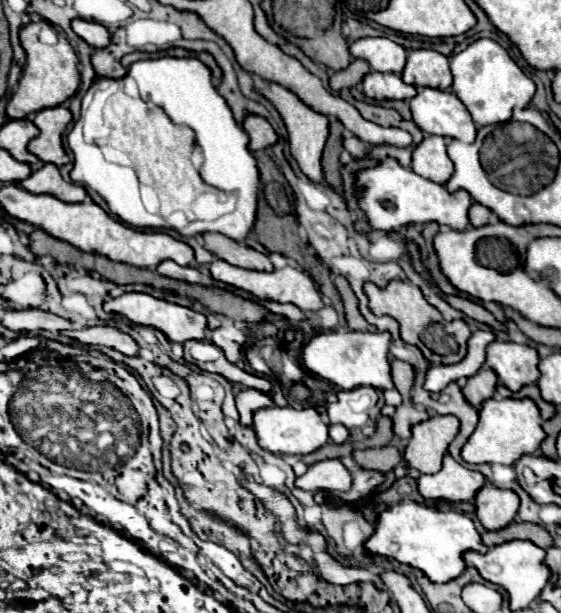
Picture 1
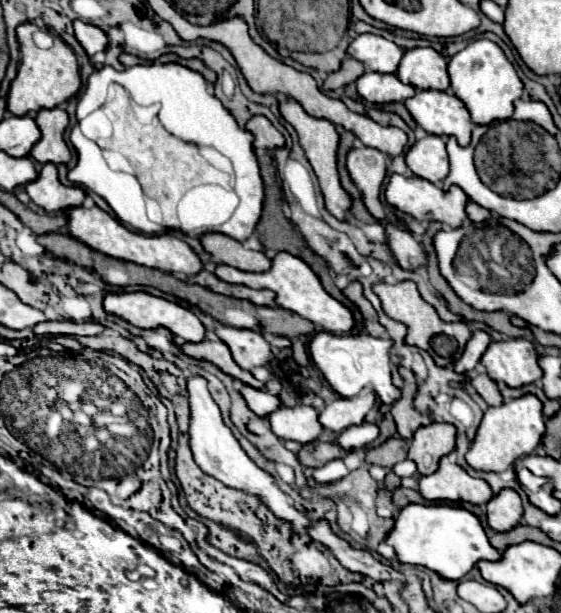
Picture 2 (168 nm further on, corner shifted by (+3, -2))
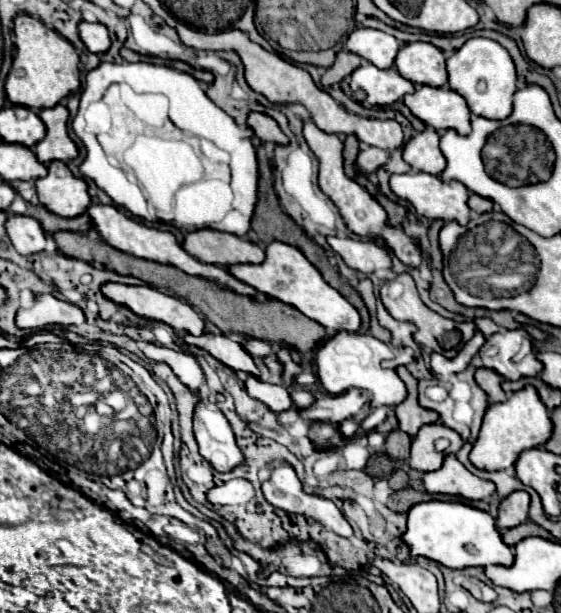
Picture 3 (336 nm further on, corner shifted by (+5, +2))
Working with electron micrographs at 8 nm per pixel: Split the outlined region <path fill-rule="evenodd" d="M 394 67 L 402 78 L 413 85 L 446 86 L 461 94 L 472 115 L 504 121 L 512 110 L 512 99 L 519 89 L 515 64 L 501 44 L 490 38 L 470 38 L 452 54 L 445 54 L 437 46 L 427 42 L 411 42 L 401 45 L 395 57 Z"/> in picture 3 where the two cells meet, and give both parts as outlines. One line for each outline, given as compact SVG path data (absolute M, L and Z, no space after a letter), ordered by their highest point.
M470 38L461 48L447 54L448 87L461 94L472 115L504 121L512 110L512 99L519 89L515 64L501 44L490 38Z
M427 42L401 45L394 67L413 85L440 87L448 85L446 57L443 51Z

